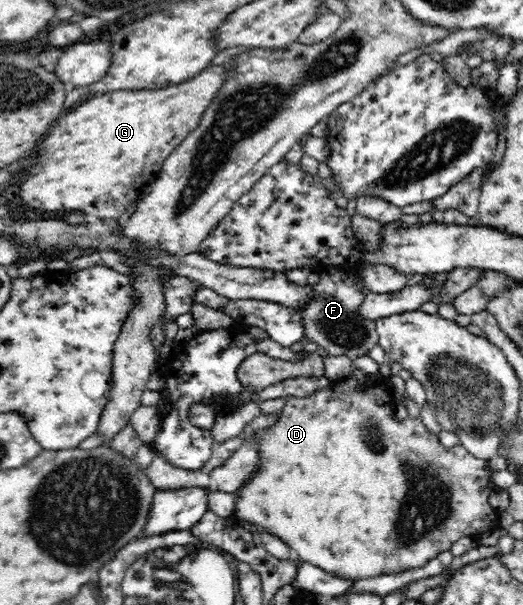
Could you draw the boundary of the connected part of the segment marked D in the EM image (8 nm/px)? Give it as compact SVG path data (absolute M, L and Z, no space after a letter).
M349 377L333 382L322 391L305 398L289 396L286 406L279 413L278 422L274 427L266 428L261 433L259 456L262 457L262 469L237 493L235 515L245 522L255 524L259 529L273 533L287 543L294 556L301 561L318 566L332 576L354 581L422 567L439 553L450 550L458 539L466 536L477 538L484 531L499 527L499 514L488 502L488 495L496 486L492 481L492 473L488 470L486 460L476 459L459 443L453 448L444 447L438 440L437 434L430 432L420 417L396 420L394 418L396 403L392 394L391 389L384 383L378 385L368 381L361 383Z

